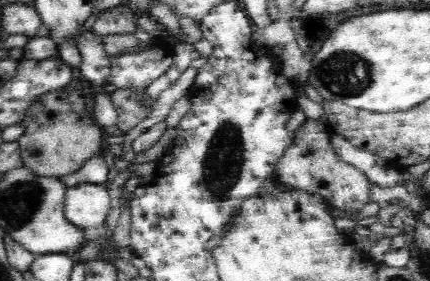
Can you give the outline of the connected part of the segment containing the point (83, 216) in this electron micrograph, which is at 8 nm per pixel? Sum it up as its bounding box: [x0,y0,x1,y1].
[64,183,111,233]

